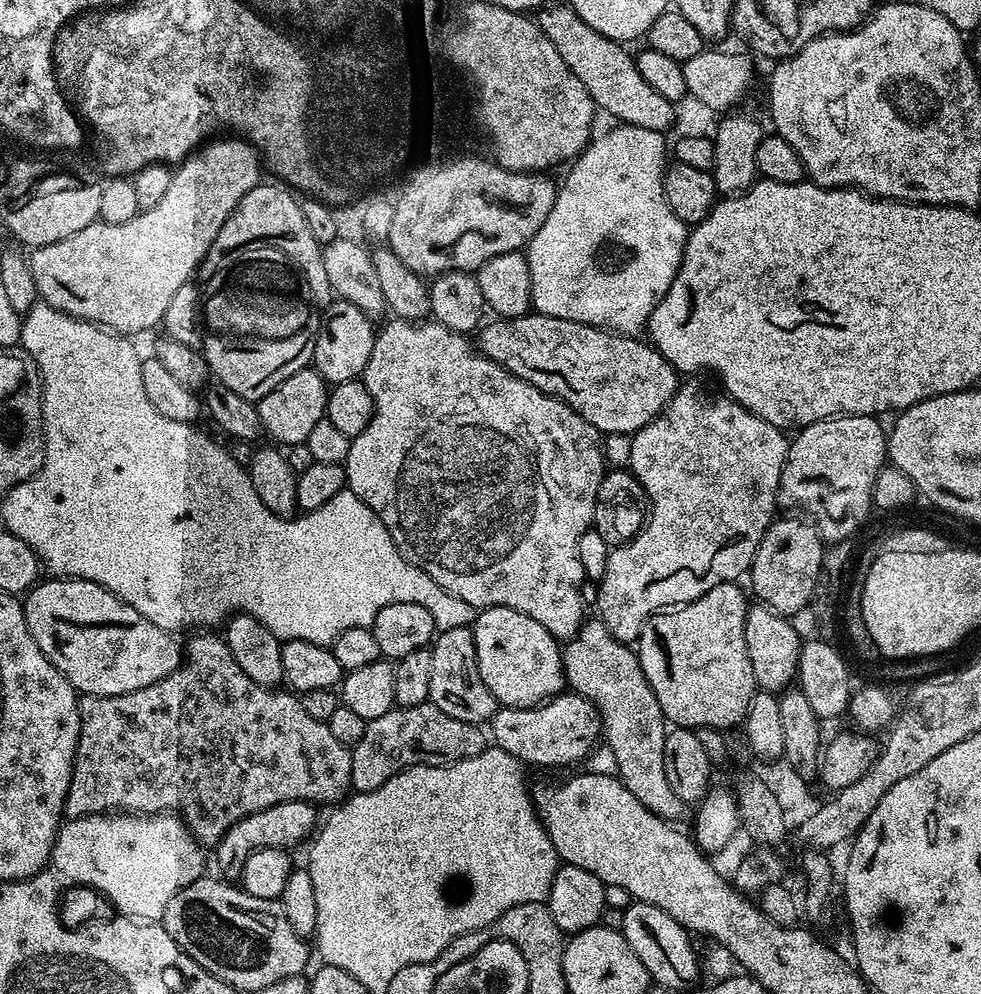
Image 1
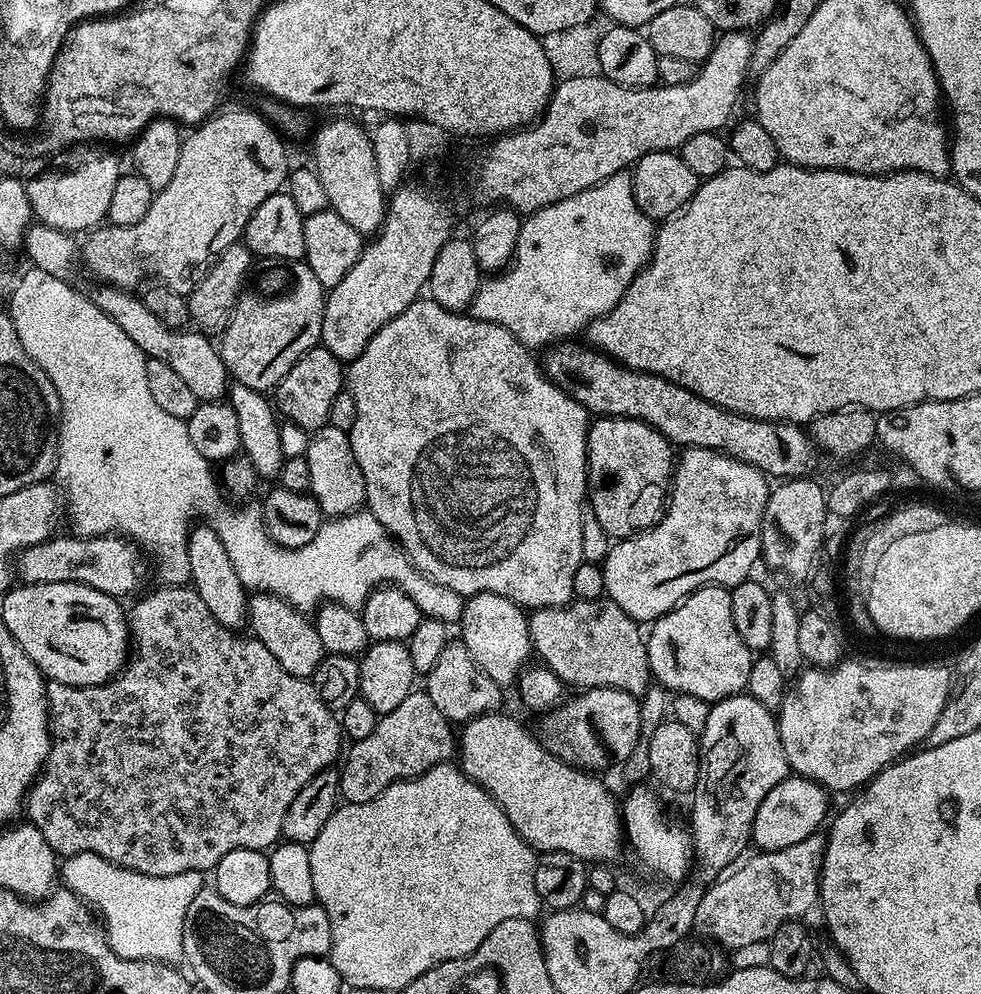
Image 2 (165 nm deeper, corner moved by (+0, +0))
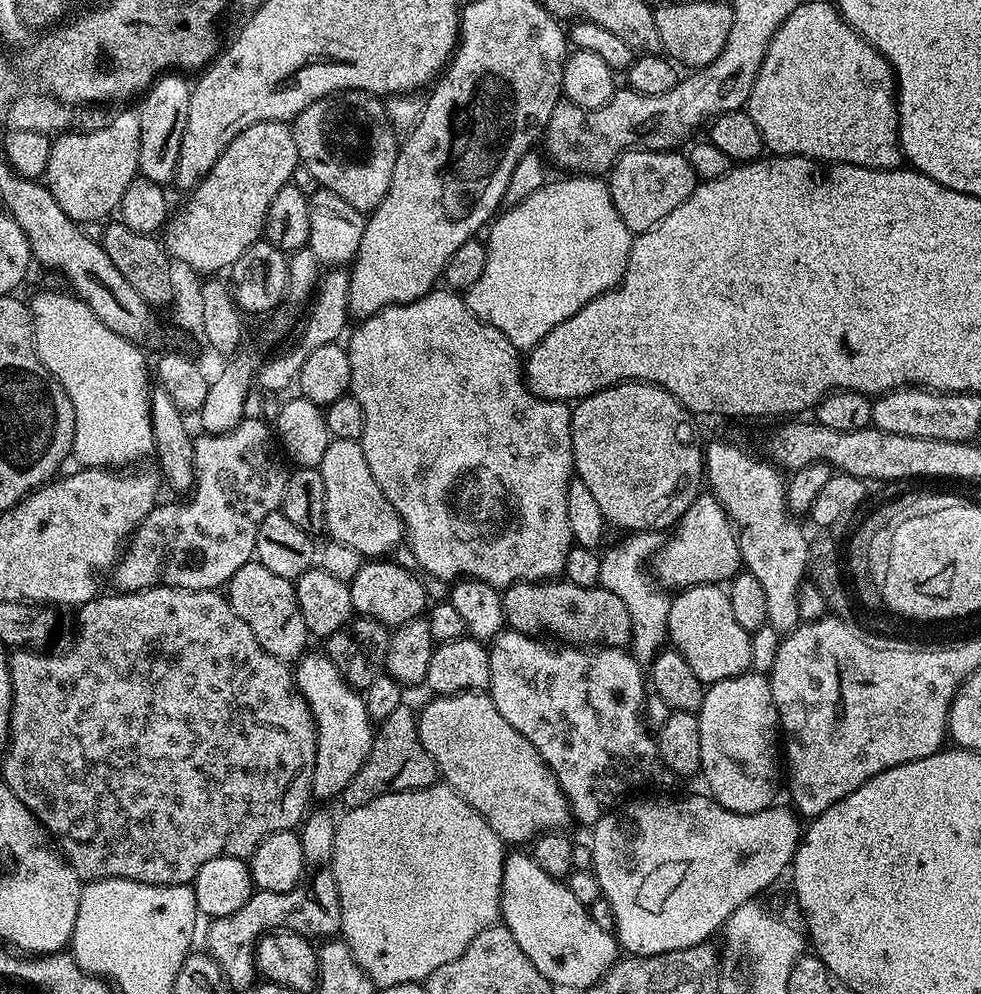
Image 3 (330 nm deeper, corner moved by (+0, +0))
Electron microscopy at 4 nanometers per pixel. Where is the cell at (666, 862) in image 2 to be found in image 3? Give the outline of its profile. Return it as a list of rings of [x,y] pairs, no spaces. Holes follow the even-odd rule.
[[[703,795],[680,796],[677,800],[632,798],[607,812],[591,829],[592,871],[598,878],[601,897],[608,899],[611,919],[616,919],[614,935],[619,947],[625,948],[628,956],[666,954],[711,941],[738,906],[757,899],[763,888],[789,871],[796,857],[802,820],[791,807],[731,812],[711,795]]]

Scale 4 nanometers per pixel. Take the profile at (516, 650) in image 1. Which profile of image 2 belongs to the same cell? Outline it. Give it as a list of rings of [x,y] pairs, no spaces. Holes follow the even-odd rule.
[[[485,592],[467,597],[460,615],[458,631],[459,639],[463,640],[466,650],[470,650],[470,658],[474,658],[476,665],[501,686],[515,685],[520,673],[531,661],[528,659],[533,659],[528,616],[525,609],[510,602],[510,598]]]

